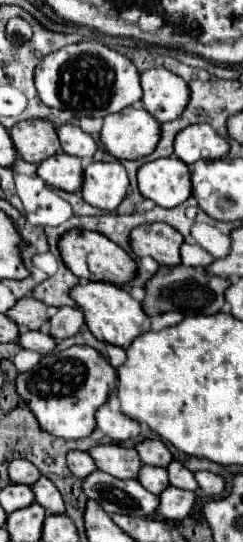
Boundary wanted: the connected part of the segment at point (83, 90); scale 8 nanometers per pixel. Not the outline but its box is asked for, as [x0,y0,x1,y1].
[35,41,141,117]

